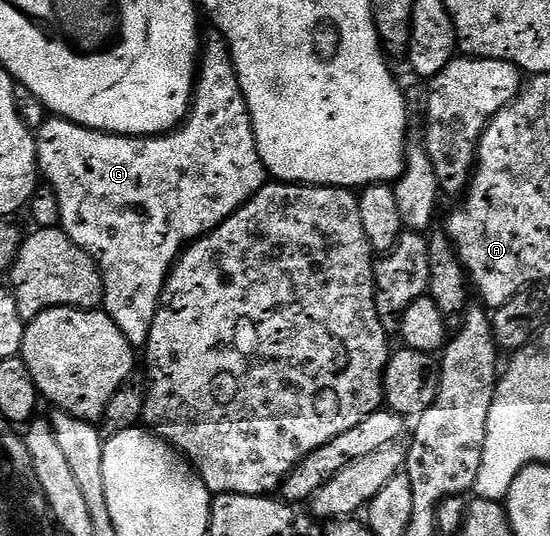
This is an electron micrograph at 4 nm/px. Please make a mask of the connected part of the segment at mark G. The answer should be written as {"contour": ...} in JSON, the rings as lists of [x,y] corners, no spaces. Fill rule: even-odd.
{"contour":[[[216,28],[211,29],[211,34],[204,38],[204,45],[200,50],[200,73],[196,78],[196,89],[192,99],[190,113],[187,114],[185,122],[181,126],[175,126],[173,130],[164,134],[153,136],[131,136],[128,134],[107,134],[105,130],[89,130],[87,126],[81,126],[70,122],[66,118],[57,116],[47,117],[46,122],[36,132],[38,143],[38,169],[41,177],[56,192],[56,200],[60,200],[60,216],[62,217],[60,228],[75,244],[88,256],[102,273],[104,284],[104,296],[102,306],[107,316],[124,332],[131,346],[135,348],[145,347],[150,340],[152,332],[152,320],[158,311],[158,304],[162,301],[162,289],[166,287],[166,280],[170,277],[170,271],[174,269],[183,250],[191,242],[202,238],[216,229],[228,216],[232,216],[245,206],[248,199],[256,196],[262,187],[267,185],[268,175],[264,164],[260,160],[260,152],[256,148],[256,136],[250,119],[250,109],[244,100],[244,92],[240,88],[238,73],[234,67],[234,61],[230,55],[230,46],[226,43],[226,37]]]}

